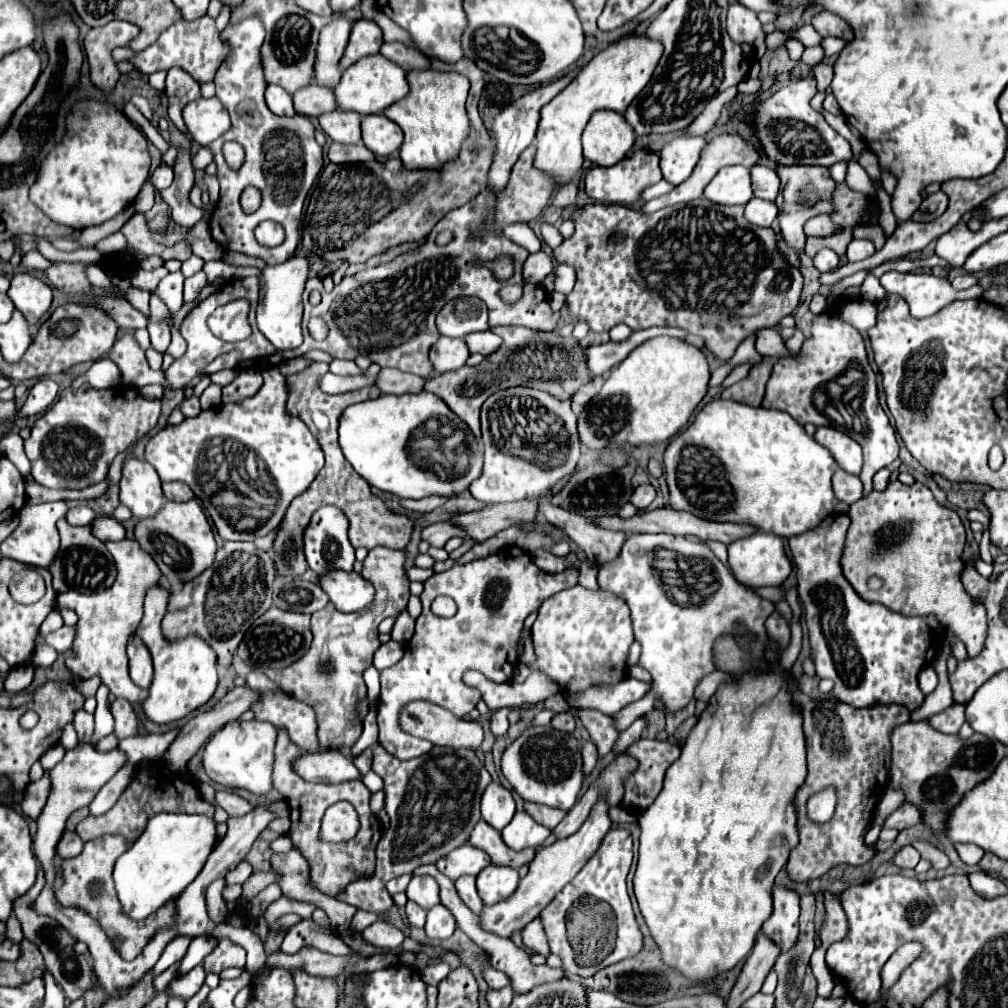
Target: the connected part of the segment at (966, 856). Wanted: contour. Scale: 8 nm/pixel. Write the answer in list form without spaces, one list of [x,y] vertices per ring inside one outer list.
[[[954,844],[954,846],[958,850],[958,856],[962,858],[962,862],[968,866],[976,866],[980,862],[980,858],[984,856],[984,850],[978,846],[972,846],[972,844]]]

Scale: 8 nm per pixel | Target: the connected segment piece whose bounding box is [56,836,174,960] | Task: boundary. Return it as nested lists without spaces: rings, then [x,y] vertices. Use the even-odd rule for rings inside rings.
[[[102,836],[86,842],[82,854],[62,862],[62,886],[56,890],[56,898],[62,906],[76,906],[80,910],[86,910],[96,922],[100,922],[102,930],[106,930],[118,954],[122,954],[126,960],[134,960],[158,930],[170,928],[174,924],[174,902],[166,902],[158,914],[150,914],[150,918],[144,918],[142,922],[130,922],[130,918],[122,914],[122,906],[118,906],[118,896],[114,890],[112,870],[114,862],[126,852],[126,848],[128,842],[122,836]]]

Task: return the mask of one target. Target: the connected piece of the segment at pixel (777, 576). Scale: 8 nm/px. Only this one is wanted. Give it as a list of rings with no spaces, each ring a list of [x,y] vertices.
[[[758,532],[750,538],[740,538],[728,546],[728,564],[734,574],[734,578],[750,588],[762,588],[762,586],[782,586],[784,580],[792,572],[792,562],[786,556],[784,542],[776,534]]]

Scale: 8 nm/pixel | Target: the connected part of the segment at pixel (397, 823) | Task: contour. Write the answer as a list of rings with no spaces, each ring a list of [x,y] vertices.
[[[374,746],[372,752],[374,752],[372,770],[384,780],[384,794],[386,794],[384,808],[390,816],[390,830],[386,830],[386,834],[378,842],[376,872],[374,872],[372,880],[352,882],[338,896],[338,900],[348,902],[348,904],[356,906],[358,910],[384,914],[384,912],[390,912],[390,908],[394,906],[394,900],[386,890],[388,880],[398,878],[402,874],[412,874],[422,864],[434,864],[438,858],[442,858],[442,854],[448,854],[450,850],[466,844],[466,838],[470,836],[470,830],[474,828],[474,822],[480,822],[480,818],[482,818],[480,816],[480,798],[492,778],[488,774],[488,770],[484,768],[484,764],[478,760],[476,752],[472,752],[472,750],[454,750],[454,748],[434,746],[422,758],[410,760],[410,772],[400,772],[400,760],[390,756],[382,746]]]

